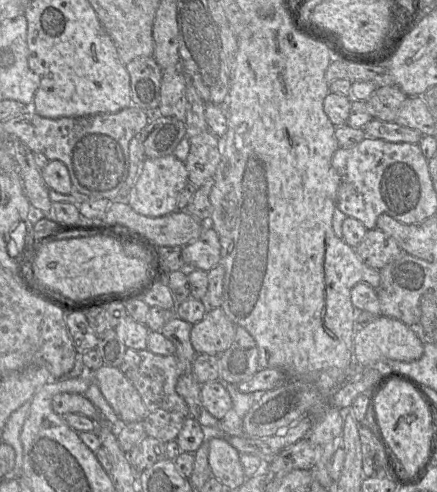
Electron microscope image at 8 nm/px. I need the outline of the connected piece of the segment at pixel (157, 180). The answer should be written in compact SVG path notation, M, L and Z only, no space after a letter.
M174 154L160 158L146 158L139 175L129 192L128 204L137 213L149 217L159 217L177 210L177 199L188 183L185 163Z

